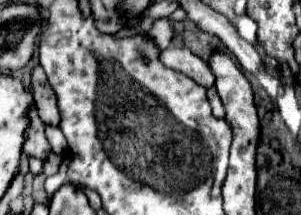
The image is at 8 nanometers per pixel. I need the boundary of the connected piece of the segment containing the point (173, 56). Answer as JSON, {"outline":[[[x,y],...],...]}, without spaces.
{"outline":[[[168,47],[160,53],[160,59],[170,69],[176,69],[176,71],[188,75],[190,79],[194,79],[196,83],[200,83],[206,89],[214,85],[214,73],[210,71],[208,63],[204,59],[200,59],[198,55],[194,55],[186,47],[182,47],[182,49],[180,47]]]}

